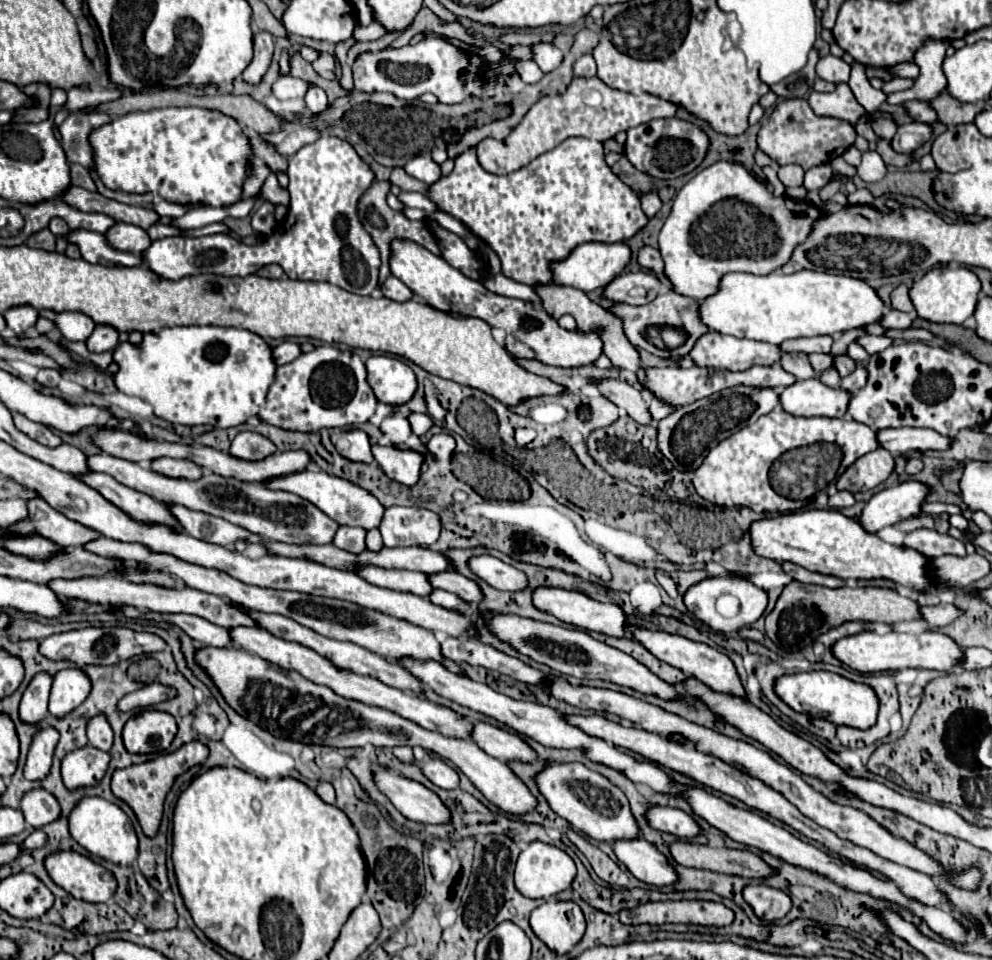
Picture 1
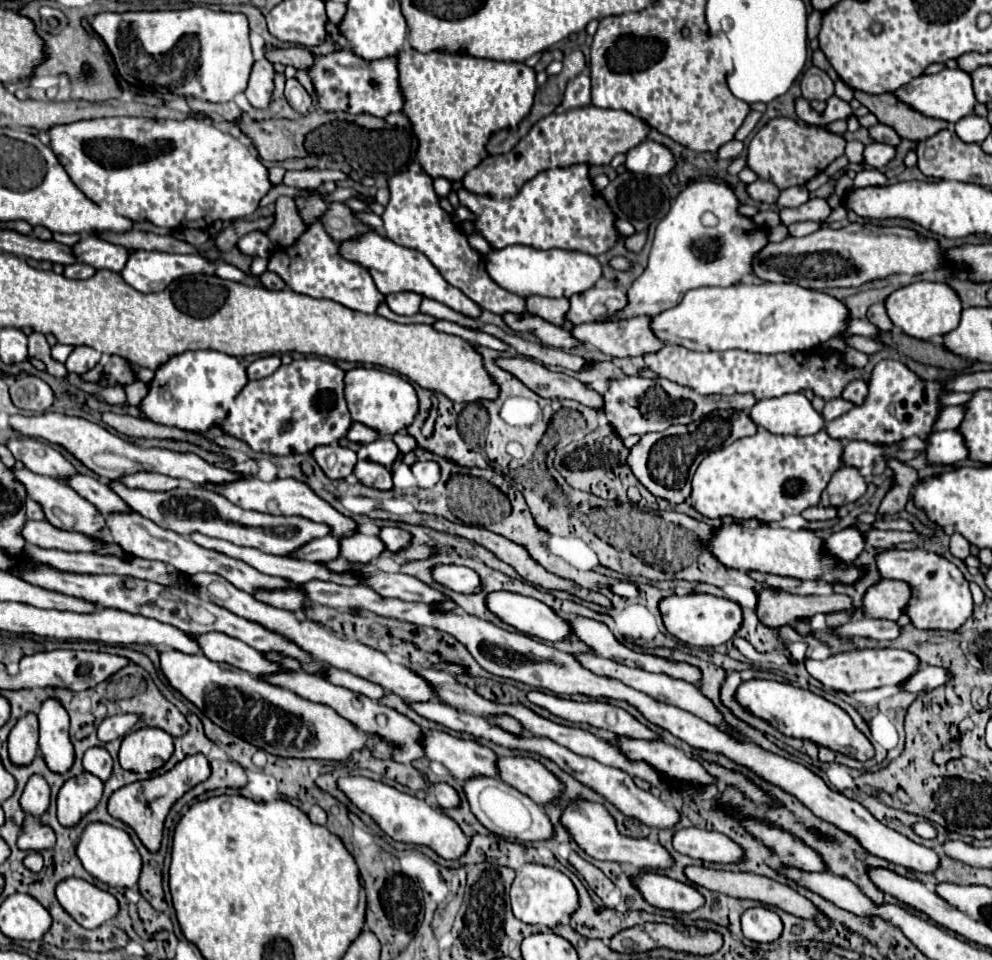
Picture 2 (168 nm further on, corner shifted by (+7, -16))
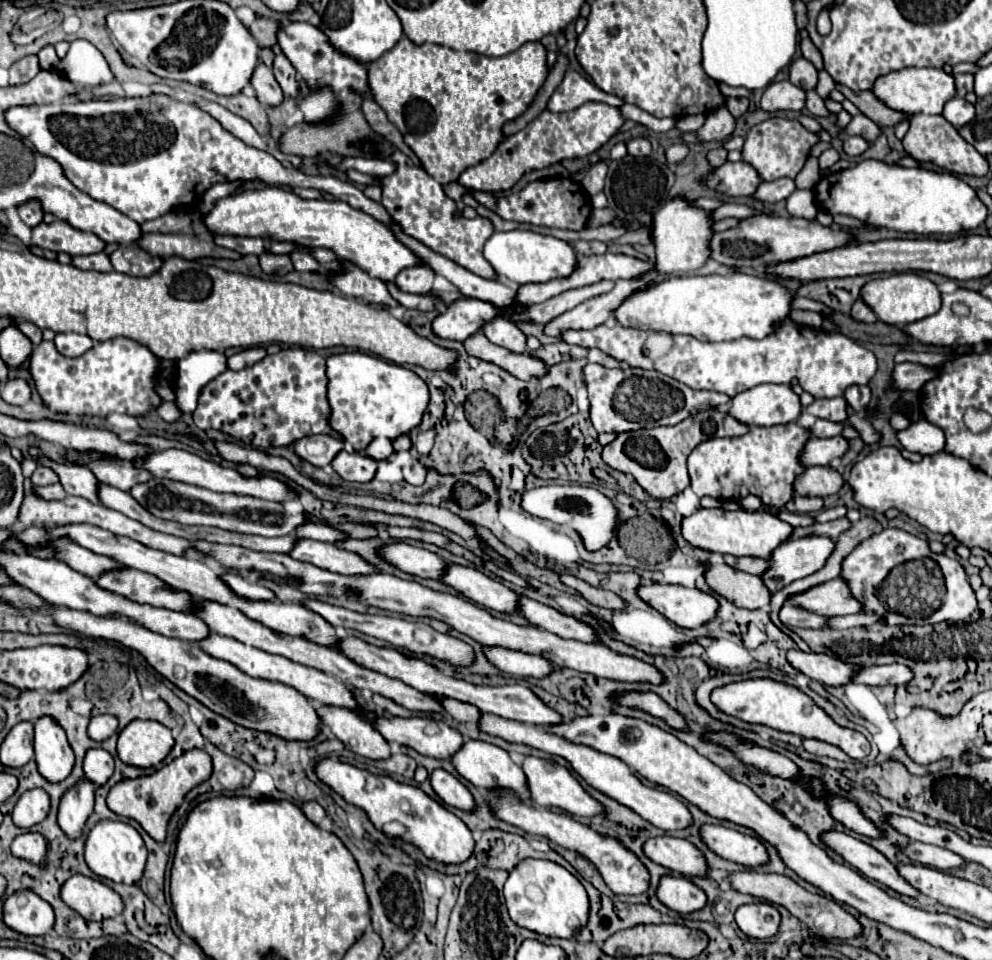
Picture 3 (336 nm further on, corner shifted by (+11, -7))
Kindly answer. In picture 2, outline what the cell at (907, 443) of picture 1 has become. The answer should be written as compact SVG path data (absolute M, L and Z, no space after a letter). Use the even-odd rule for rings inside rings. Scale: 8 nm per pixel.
M847 442L843 446L843 466L855 466L855 468L871 468L873 460L883 456L885 448L875 446L875 444L867 444L867 442Z

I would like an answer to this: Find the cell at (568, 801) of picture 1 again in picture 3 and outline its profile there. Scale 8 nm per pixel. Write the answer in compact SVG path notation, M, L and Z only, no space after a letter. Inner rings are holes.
M667 835L653 837L643 843L643 853L651 861L663 865L665 869L677 871L685 877L695 877L695 875L703 877L705 875L705 859L701 855L701 851L685 839L667 837Z

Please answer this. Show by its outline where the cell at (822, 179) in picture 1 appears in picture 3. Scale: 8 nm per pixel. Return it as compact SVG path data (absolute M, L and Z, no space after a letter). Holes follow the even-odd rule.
M777 179L771 183L761 183L759 189L755 191L755 197L763 203L777 203L787 199L795 191L795 181L793 179Z

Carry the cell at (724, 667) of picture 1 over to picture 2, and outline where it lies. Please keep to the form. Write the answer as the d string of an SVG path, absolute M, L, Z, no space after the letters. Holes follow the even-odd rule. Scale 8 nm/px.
M571 618L569 620L571 632L577 640L581 640L583 644L587 644L597 656L609 658L613 662L631 666L631 668L641 668L647 672L657 672L657 674L667 674L667 676L675 676L681 680L687 680L691 684L699 684L699 668L691 668L689 664L671 664L671 660L663 660L663 658L655 658L651 654L643 654L643 652L633 652L627 646L623 646L621 642L617 642L611 634L611 630L591 618Z

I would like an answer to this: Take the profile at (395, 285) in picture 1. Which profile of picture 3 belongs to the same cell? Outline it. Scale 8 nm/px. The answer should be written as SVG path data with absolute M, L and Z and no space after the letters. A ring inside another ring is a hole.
M423 265L423 267L411 267L411 269L403 269L397 277L395 277L395 285L405 291L405 293L429 293L431 285L433 285L433 269Z

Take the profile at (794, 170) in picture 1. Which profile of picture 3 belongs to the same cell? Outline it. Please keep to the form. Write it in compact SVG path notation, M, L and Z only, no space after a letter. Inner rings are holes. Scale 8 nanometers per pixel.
M727 161L725 165L717 167L715 173L709 175L707 183L709 187L729 197L743 197L743 195L753 195L757 191L757 187L761 185L761 177L745 161L739 161L739 163Z

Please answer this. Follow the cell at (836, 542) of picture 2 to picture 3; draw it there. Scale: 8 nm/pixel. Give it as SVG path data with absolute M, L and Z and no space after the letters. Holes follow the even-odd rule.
M805 535L791 539L775 549L771 569L763 575L763 583L771 593L787 587L789 583L813 575L835 551L835 541L823 535Z

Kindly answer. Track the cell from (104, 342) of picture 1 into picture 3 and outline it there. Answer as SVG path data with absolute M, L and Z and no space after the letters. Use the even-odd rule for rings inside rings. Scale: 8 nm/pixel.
M61 333L55 337L55 345L57 345L57 351L65 357L79 357L93 347L93 341L87 335Z

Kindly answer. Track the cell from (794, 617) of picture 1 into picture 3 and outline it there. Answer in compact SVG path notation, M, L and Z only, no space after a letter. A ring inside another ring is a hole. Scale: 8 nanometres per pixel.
M709 563L705 577L715 593L727 597L737 607L761 609L771 603L771 591L767 591L763 579L757 575L743 573L725 563L721 565Z

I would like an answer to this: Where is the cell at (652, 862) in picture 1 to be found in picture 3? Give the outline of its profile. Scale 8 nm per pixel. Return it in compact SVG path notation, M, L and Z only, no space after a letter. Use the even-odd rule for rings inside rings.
M663 875L657 887L657 899L677 913L691 913L705 905L707 897L701 887L697 887L687 877Z

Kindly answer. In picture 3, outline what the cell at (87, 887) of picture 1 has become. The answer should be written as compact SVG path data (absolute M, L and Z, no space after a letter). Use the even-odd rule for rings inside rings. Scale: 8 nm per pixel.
M85 875L67 879L61 887L61 899L87 921L103 921L123 911L123 901L111 887Z

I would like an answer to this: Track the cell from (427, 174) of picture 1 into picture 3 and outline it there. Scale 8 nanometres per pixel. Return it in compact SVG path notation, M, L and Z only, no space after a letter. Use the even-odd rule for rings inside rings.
M507 231L507 233L493 233L483 248L483 255L497 275L523 285L523 283L547 283L559 277L567 277L575 271L577 255L575 249L557 237L541 235L535 231Z

